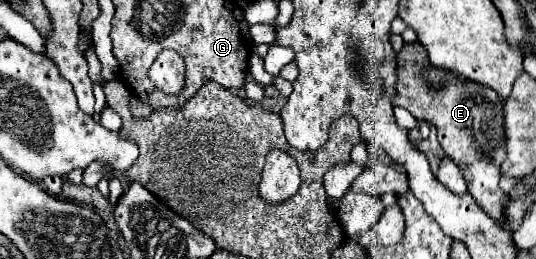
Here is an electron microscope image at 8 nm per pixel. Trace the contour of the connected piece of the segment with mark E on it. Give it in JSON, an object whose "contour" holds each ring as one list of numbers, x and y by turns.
{"contour":[[419,42,405,44,397,54,397,94,393,96,393,106,409,110,415,120,425,120,437,128,439,142,445,154,459,166,463,178,467,180,467,192,473,200,487,212,497,224,505,224,505,200,507,194,499,188,499,166,505,156,505,136,503,136,503,104,499,96,481,84,467,82,451,76,447,86,439,92,427,88,421,78,421,70,427,64,427,52]]}

